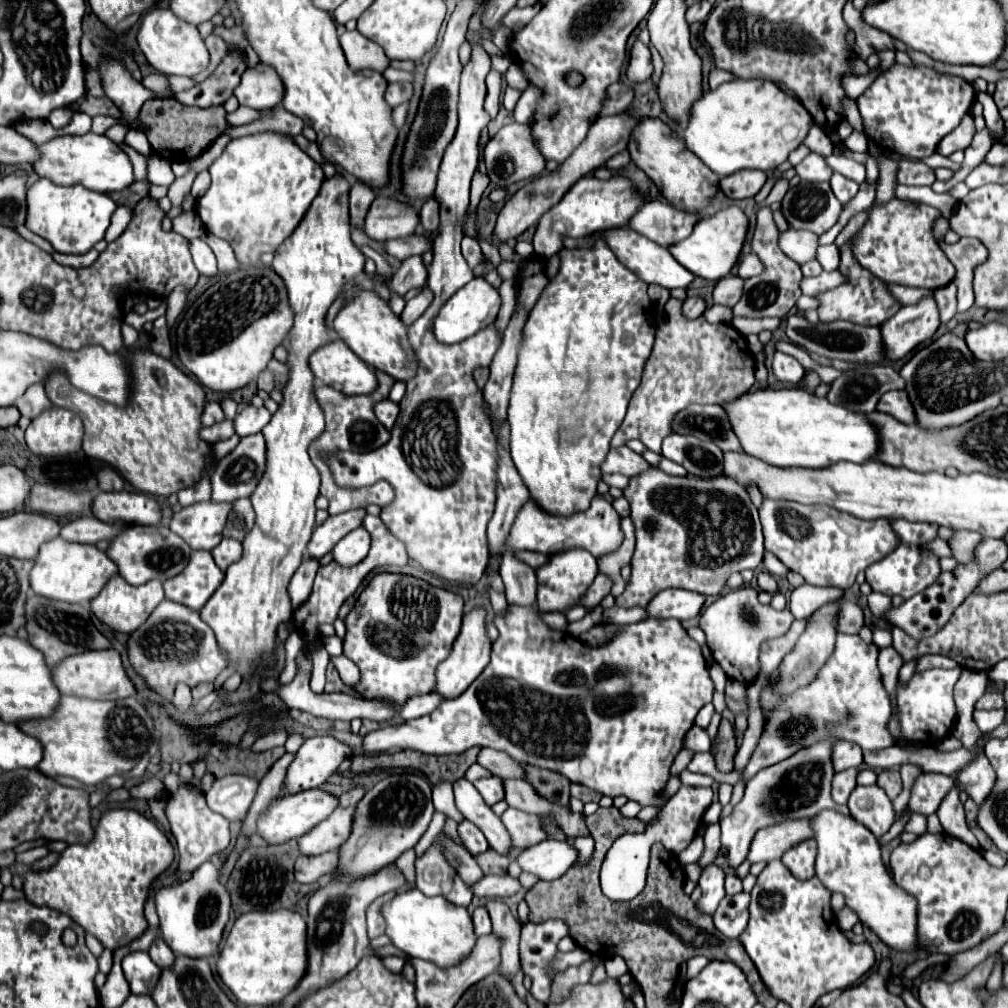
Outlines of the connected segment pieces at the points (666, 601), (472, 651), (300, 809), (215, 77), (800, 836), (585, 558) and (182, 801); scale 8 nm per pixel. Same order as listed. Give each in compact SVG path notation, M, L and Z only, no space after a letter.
M661 590L647 606L649 618L665 620L665 618L677 618L677 620L691 620L701 612L701 606L705 602L705 596L699 592L689 590Z
M475 608L463 616L463 628L453 644L449 658L437 666L435 692L441 692L441 696L445 696L447 700L457 698L461 692L465 692L465 688L469 688L469 684L473 684L473 680L489 664L489 650L491 650L491 642L489 642L487 632L485 632L485 610Z
M321 788L305 790L305 792L299 792L295 796L283 796L283 798L273 800L271 806L269 806L269 810L259 816L259 820L257 820L257 832L269 844L283 844L287 840L303 836L305 832L309 832L311 828L315 828L317 824L321 824L323 820L327 820L337 806L339 806L339 798L333 796L333 794L329 794L329 792L325 792L325 790L321 790Z
M231 46L231 52L223 58L223 62L217 66L217 70L207 80L203 80L191 90L177 92L175 98L181 104L197 106L197 108L225 104L233 96L233 90L237 88L239 78L245 68L247 64L239 54L239 46Z
M787 820L781 824L773 824L761 828L749 850L749 862L769 862L781 858L789 848L797 846L803 840L813 838L813 828L809 820Z
M581 548L565 550L565 552L559 552L557 556L551 556L547 564L537 568L537 582L539 582L537 606L539 606L539 610L541 612L565 612L573 606L577 606L579 600L583 598L583 594L587 592L589 584L593 584L597 574L599 574L597 560Z
M179 786L177 792L165 796L165 816L171 824L179 848L179 870L193 872L201 862L209 860L215 852L223 852L229 846L229 820L213 812L201 792L193 792L187 786Z

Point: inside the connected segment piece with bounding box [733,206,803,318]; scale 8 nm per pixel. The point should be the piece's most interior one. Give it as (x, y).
(773, 293)

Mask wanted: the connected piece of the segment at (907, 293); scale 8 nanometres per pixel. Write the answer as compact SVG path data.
M889 286L891 288L891 292L893 292L893 296L895 298L899 298L899 300L903 300L905 304L917 304L919 300L923 300L923 298L927 298L927 296L931 296L933 298L933 292L931 290L919 290L919 288L905 288L905 286Z

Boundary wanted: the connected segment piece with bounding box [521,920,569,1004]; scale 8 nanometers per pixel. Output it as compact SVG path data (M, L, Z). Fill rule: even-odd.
M547 920L541 924L525 922L521 930L521 966L533 978L531 994L539 1002L547 1002L551 992L549 964L557 954L557 942L569 934L563 920Z

